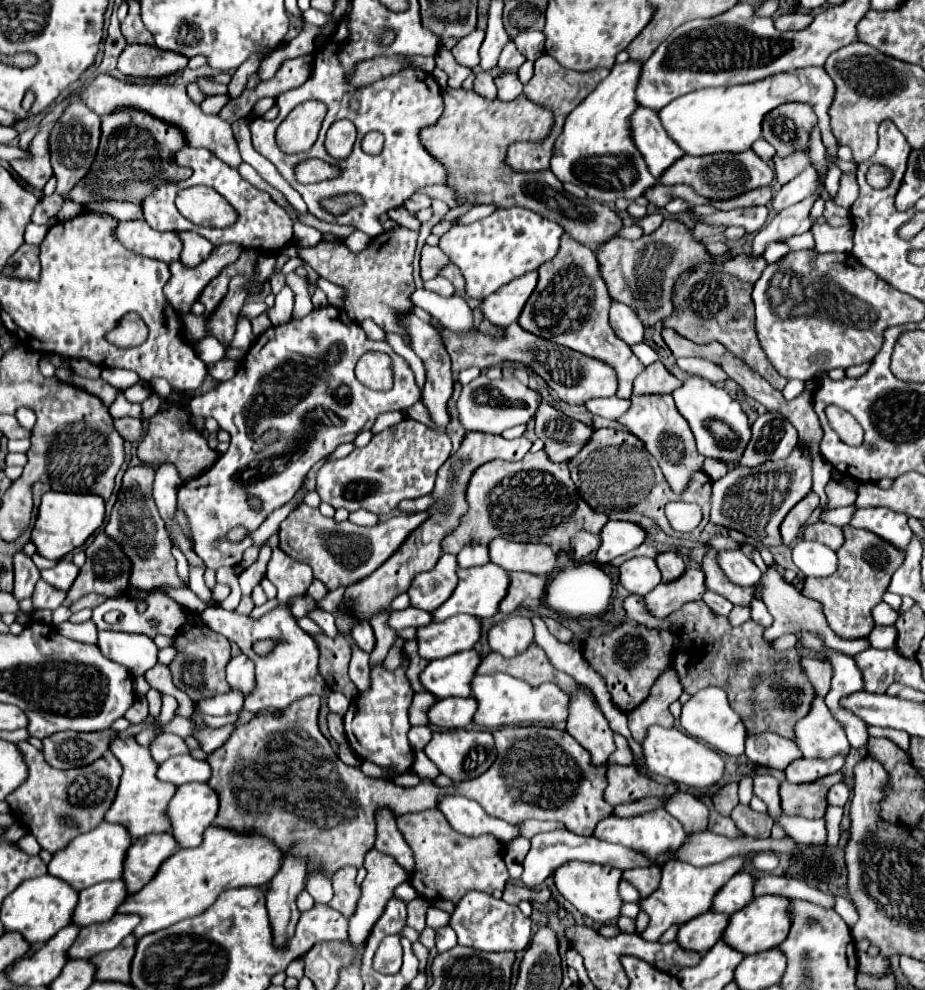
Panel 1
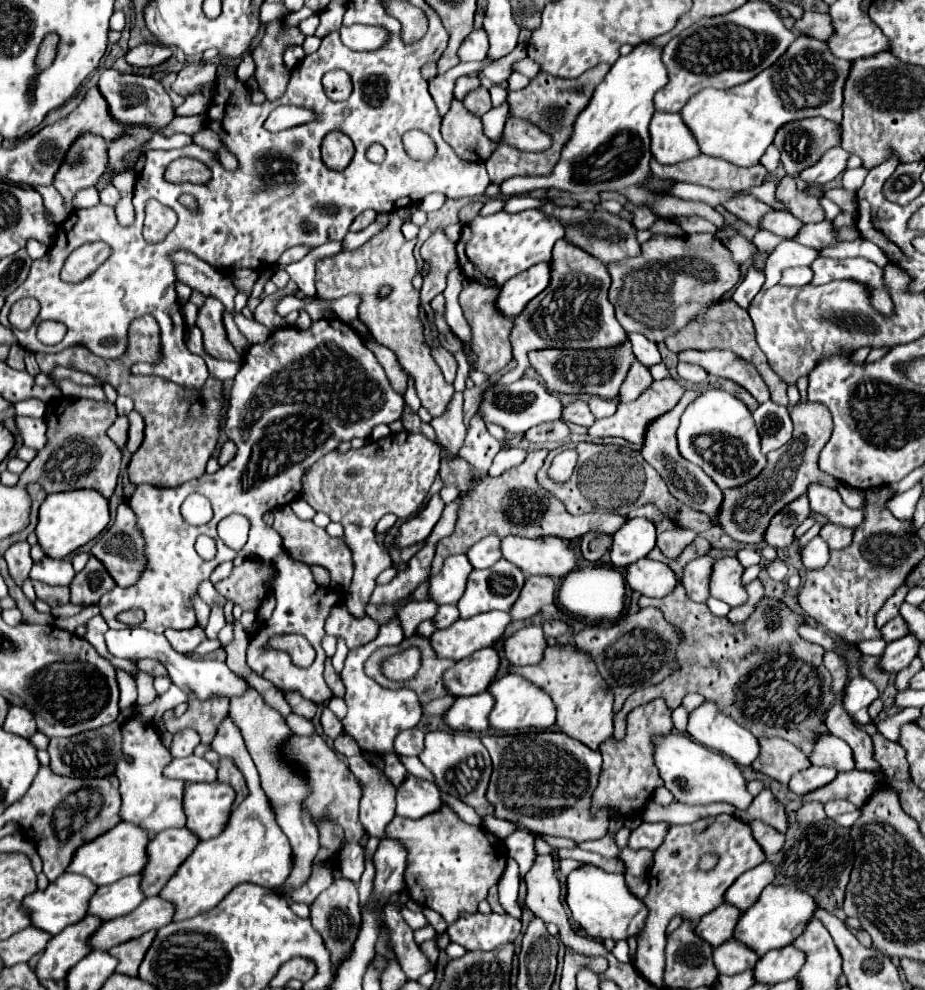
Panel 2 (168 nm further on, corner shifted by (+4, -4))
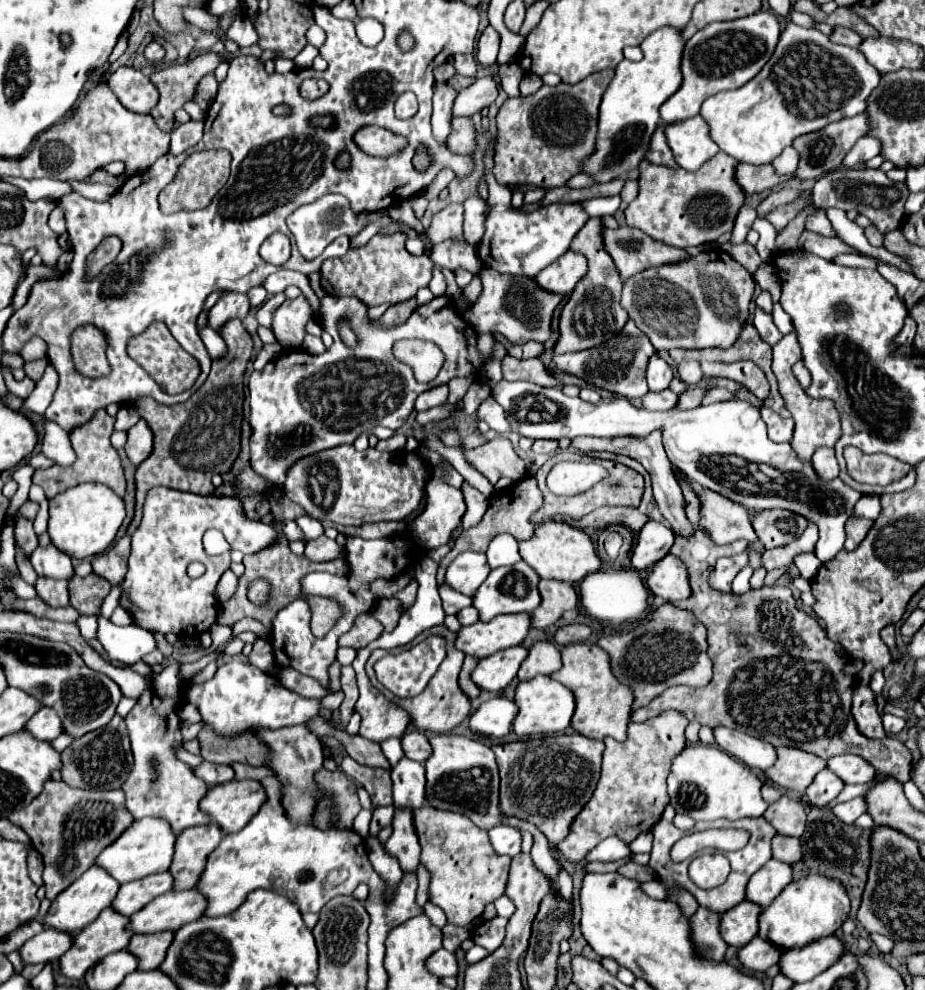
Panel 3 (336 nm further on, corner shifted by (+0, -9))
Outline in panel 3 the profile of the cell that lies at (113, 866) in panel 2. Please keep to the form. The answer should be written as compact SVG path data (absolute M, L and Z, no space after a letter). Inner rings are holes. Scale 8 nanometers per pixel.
M146 817L134 821L118 841L114 841L110 847L106 847L100 857L96 859L96 865L102 865L118 883L128 883L134 879L142 879L152 873L168 871L174 855L174 843L178 833L170 829L168 821L162 821L160 817Z

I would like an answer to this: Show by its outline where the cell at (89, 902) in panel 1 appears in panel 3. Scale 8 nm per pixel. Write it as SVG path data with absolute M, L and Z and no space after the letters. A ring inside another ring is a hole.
M170 871L144 877L142 881L130 881L120 887L112 907L118 913L130 917L136 911L140 911L144 905L148 905L152 899L156 899L158 895L168 893L172 885L174 885L174 877L170 875Z

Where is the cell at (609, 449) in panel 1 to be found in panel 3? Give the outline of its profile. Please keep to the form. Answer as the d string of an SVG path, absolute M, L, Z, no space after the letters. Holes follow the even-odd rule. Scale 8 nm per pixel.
M556 457L548 459L548 461L534 473L534 479L536 479L536 483L538 483L538 489L540 489L542 495L544 495L544 505L542 505L542 509L538 509L538 513L534 513L534 517L532 517L534 525L544 523L544 521L548 521L548 519L554 517L554 515L566 515L566 517L572 517L572 519L582 519L582 517L588 515L590 511L594 511L594 509L598 509L598 507L604 507L604 505L638 507L640 501L642 501L644 479L642 479L640 473L636 473L636 471L632 471L632 469L630 469L630 475L624 475L624 477L608 477L606 481L594 485L592 489L588 489L588 491L584 491L584 493L580 493L580 495L574 495L574 497L552 497L550 489L546 487L546 475L550 473L552 463L556 463Z

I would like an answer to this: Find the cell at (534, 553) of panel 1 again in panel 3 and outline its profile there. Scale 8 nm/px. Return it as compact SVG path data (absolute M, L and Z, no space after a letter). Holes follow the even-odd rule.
M546 521L536 527L534 537L520 543L520 555L542 579L558 579L568 583L578 583L586 575L596 573L600 569L600 557L596 555L594 543L584 529L572 527L564 521Z

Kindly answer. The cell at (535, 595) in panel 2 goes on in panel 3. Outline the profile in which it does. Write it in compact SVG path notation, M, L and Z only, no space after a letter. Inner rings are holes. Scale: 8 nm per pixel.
M542 579L538 587L540 587L542 603L536 611L532 611L532 627L548 629L562 617L564 611L576 609L578 595L576 595L572 583Z

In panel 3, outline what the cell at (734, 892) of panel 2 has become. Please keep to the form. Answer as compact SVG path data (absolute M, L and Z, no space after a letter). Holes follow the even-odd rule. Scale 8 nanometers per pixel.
M770 859L762 869L758 869L752 875L746 899L762 907L768 907L790 881L792 881L792 867L778 859Z

